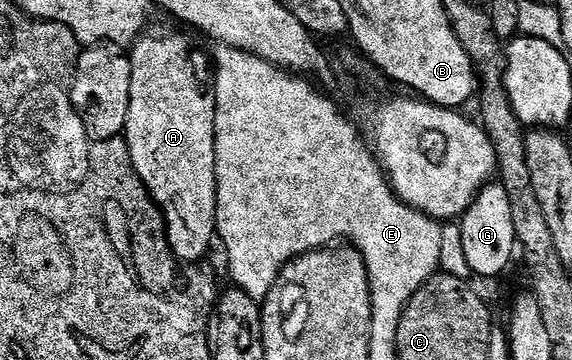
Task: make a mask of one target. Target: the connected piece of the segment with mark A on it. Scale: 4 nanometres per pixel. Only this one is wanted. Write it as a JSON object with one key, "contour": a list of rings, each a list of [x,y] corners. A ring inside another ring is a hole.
{"contour":[[[163,31],[160,35],[144,33],[135,40],[129,51],[131,61],[131,84],[129,85],[129,117],[125,138],[129,157],[133,161],[133,169],[137,177],[146,185],[151,199],[158,204],[166,221],[167,240],[170,242],[171,251],[180,262],[199,263],[203,261],[211,243],[214,244],[217,232],[216,227],[216,197],[217,197],[217,165],[215,164],[215,97],[214,94],[203,92],[199,79],[195,76],[195,63],[191,60],[191,43],[183,35],[175,31]]]}

